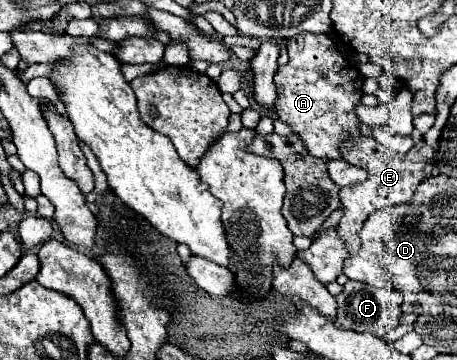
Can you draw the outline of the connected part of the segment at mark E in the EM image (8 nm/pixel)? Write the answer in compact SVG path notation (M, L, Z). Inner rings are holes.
M356 137L350 139L348 143L340 145L342 151L342 159L346 159L352 165L364 167L368 171L368 179L364 183L352 185L352 187L344 187L340 191L340 201L344 205L344 217L340 219L338 225L338 233L340 237L346 241L346 247L350 253L356 253L360 249L360 239L358 239L358 231L362 229L362 223L366 221L366 217L372 211L402 203L402 201L410 201L418 183L424 181L426 177L430 177L432 167L434 167L434 149L426 143L416 143L406 155L400 153L390 153L384 149L382 143L378 143L372 137Z

